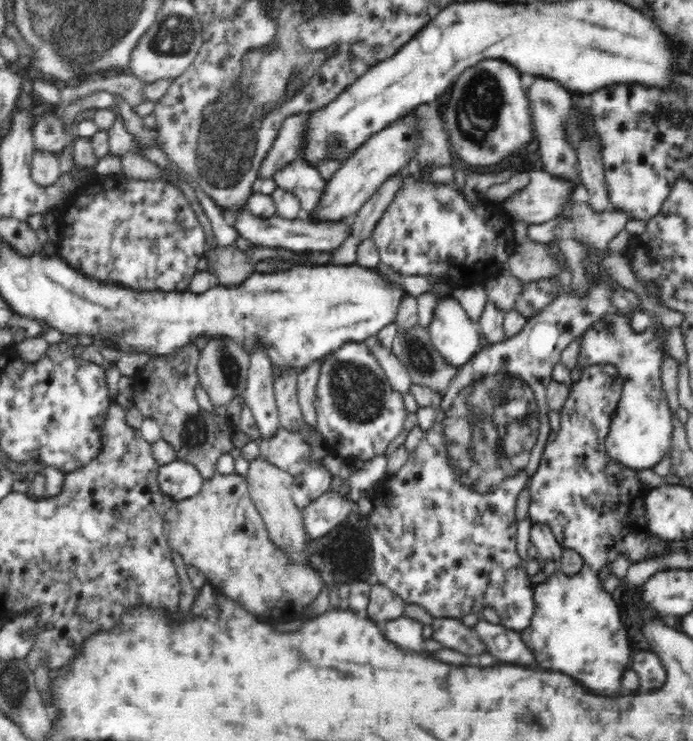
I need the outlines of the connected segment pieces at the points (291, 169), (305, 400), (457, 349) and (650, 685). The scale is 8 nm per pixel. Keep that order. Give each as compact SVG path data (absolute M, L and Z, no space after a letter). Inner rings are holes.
M295 158L277 170L272 178L282 190L298 197L303 216L314 221L328 182L321 172L315 166Z
M323 359L311 361L297 374L298 402L302 409L303 420L308 427L317 430L318 413L314 402L317 399L317 382L321 374Z
M451 295L438 301L434 307L432 322L427 326L433 347L440 352L446 362L460 367L468 362L481 348L480 325L475 323Z
M642 649L642 652L634 654L630 668L636 671L642 692L654 691L666 680L665 666L652 649Z

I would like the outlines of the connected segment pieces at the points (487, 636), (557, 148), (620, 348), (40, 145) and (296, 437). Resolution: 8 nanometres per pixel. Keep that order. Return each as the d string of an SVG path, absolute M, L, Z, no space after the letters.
M482 618L473 626L487 651L503 664L535 666L536 657L520 638L520 632L493 624Z
M538 77L527 91L530 99L531 115L534 119L534 130L537 132L538 146L544 170L554 178L576 182L579 176L577 150L566 142L566 122L572 114L571 92L557 81Z
M612 310L603 314L600 320L594 321L594 324L581 335L577 367L586 368L592 364L613 364L617 367L623 378L623 392L605 439L605 450L607 456L615 463L642 470L642 468L656 466L667 456L673 436L673 415L662 384L662 369L660 369L662 368L662 346L656 338L656 330L649 327L643 332L636 332L632 329L630 320L618 311Z
M58 118L38 121L31 131L33 132L33 141L37 150L46 150L57 154L60 154L68 143L74 142L77 138L72 131L65 131L61 119Z
M278 430L274 437L259 440L258 446L266 461L295 477L312 462L312 450L300 433Z

